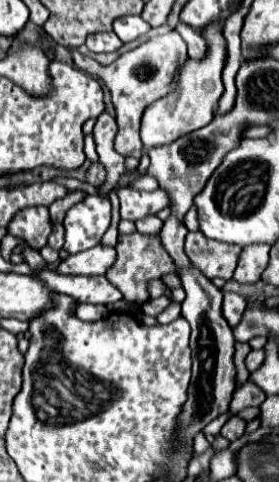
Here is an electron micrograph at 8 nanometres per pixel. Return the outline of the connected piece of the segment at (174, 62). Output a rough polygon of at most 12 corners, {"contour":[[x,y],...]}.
{"contour":[[152,36],[96,74],[110,88],[114,150],[142,156],[140,118],[176,86],[186,42]]}

